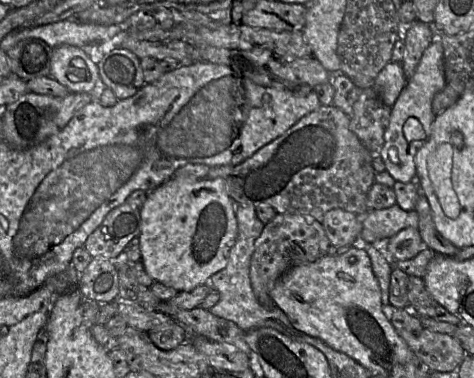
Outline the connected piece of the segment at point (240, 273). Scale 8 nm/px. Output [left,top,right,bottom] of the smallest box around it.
[208,204,312,343]

